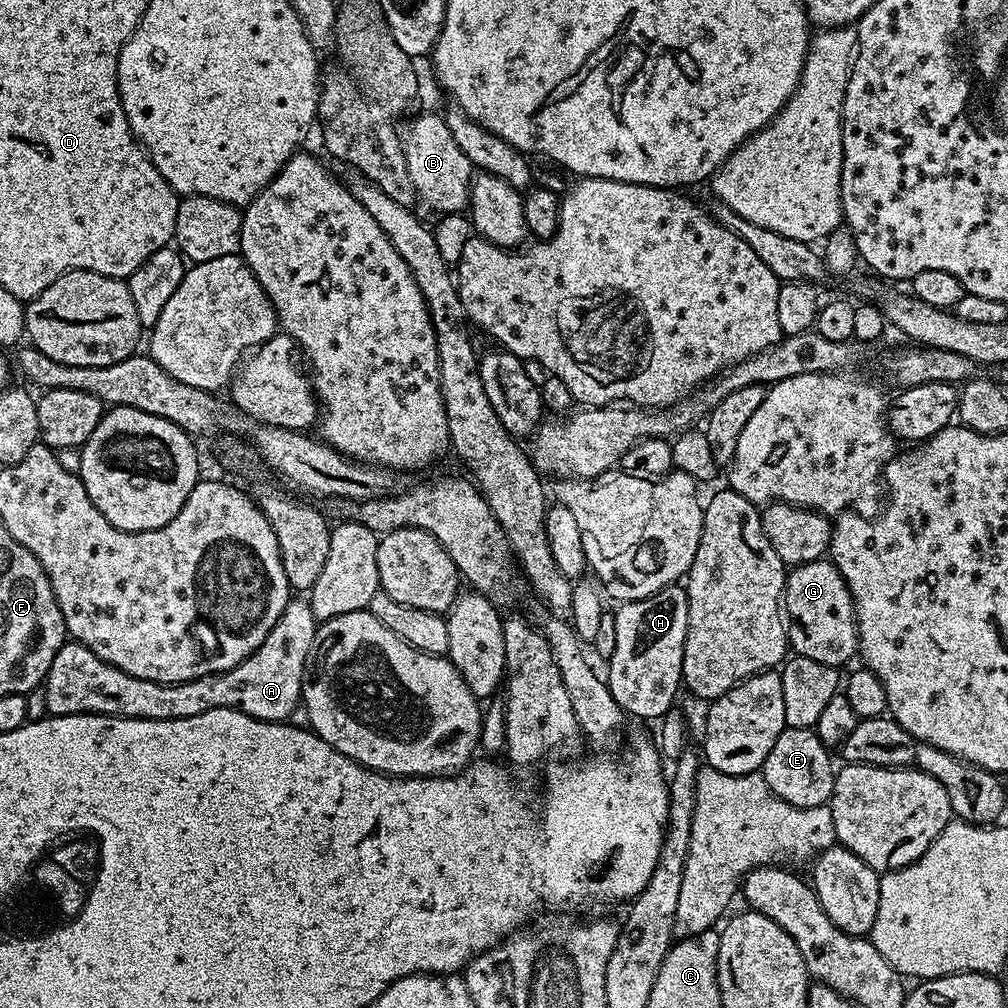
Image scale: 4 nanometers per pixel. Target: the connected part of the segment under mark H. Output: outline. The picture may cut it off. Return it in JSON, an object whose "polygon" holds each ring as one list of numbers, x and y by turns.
{"polygon":[[680,586,666,587,650,597,621,603,615,609,615,614,618,642,614,646,614,654,607,661,608,672,606,671,610,694,614,694,614,702,618,702,620,709,629,717,659,721,665,714,673,711,675,704,672,703,675,702,676,695,682,692,682,654,688,625,688,593]]}

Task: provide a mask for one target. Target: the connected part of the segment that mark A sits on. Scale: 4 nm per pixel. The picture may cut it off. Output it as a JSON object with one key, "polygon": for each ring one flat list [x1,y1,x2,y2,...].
{"polygon":[[289,599,280,620,258,650,238,666,213,676,188,680,184,684,159,684,134,678,98,658,86,646,66,642,54,654,48,677,42,687,46,694,47,715,50,716,132,716,135,720,177,720,194,714,206,714,215,708,233,708,256,720,284,722,302,700,304,665,312,649,318,621,307,599]]}

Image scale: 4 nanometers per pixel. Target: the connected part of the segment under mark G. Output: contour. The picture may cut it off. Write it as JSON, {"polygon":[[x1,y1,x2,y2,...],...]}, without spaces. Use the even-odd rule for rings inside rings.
{"polygon":[[825,558,795,565,785,575,782,612,786,617,788,643,795,655,814,658,814,662,822,662,835,669,839,669,840,664,846,663,851,656,857,655,860,640,857,638,856,630,856,607,842,574,832,565,831,559]]}

